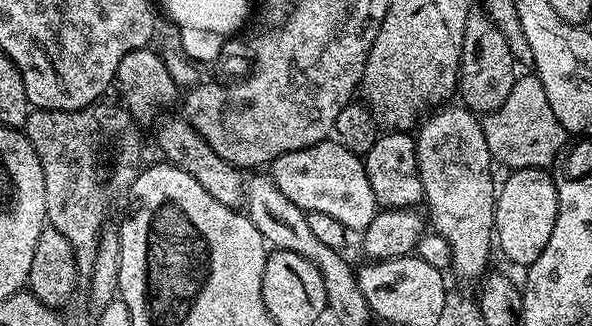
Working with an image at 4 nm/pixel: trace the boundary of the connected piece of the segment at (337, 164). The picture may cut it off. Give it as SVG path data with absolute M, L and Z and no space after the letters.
M334 139L280 155L270 162L268 176L292 203L296 203L296 207L307 214L332 215L332 219L340 219L348 231L367 229L380 210L376 195L372 195L372 183L368 183L365 160Z

